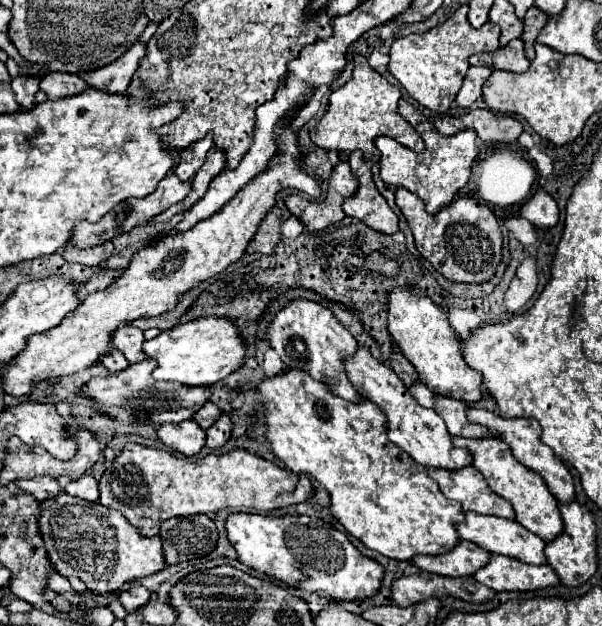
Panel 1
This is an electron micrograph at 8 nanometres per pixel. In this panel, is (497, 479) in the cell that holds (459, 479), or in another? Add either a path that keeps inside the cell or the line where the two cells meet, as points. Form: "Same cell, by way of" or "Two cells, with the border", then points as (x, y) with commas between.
Two cells, with the border (472, 465), (484, 476), (492, 492), (510, 502), (515, 512), (515, 519)

